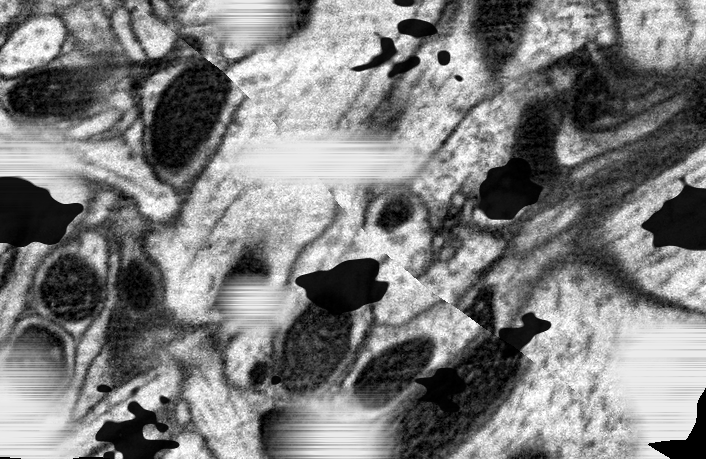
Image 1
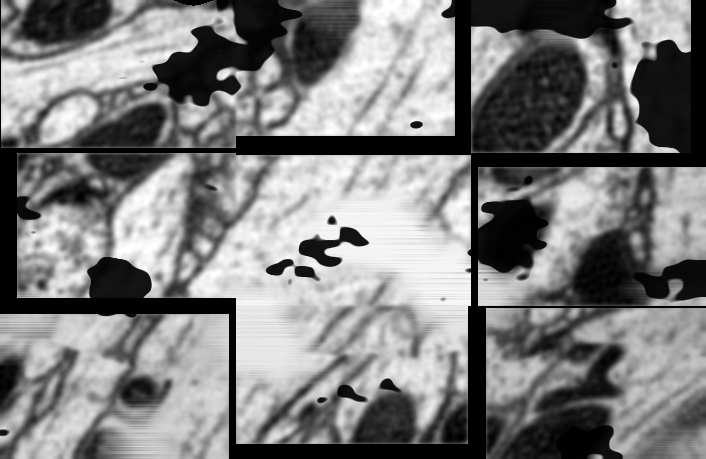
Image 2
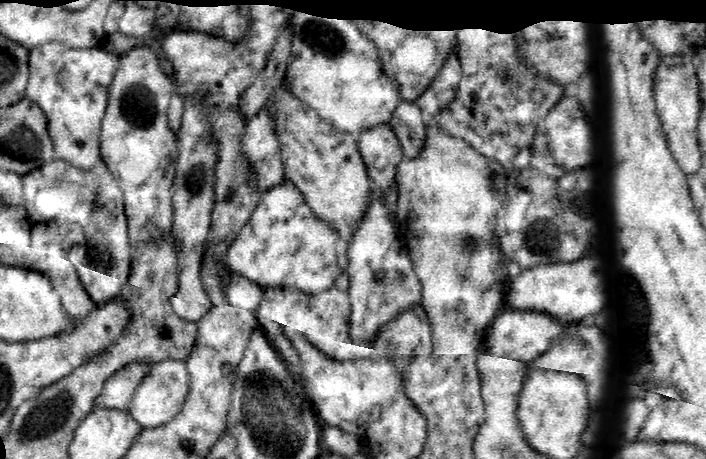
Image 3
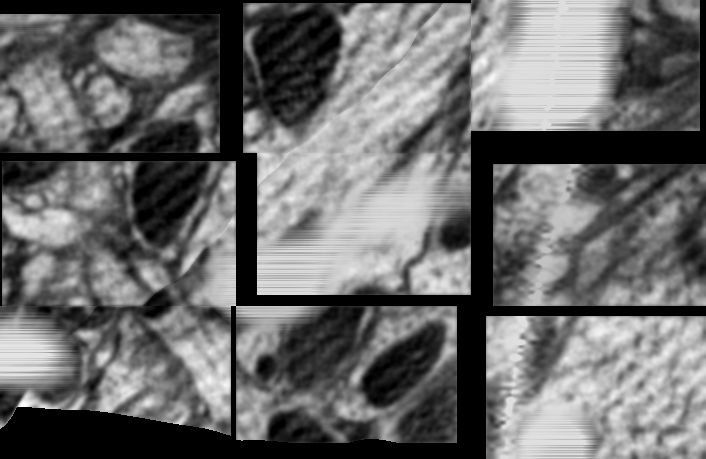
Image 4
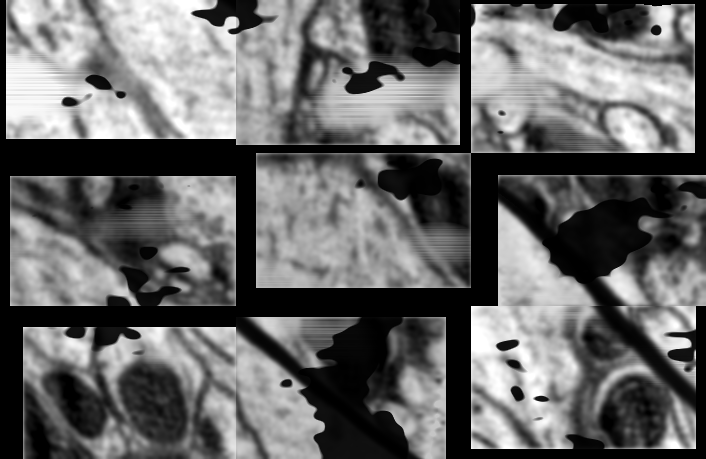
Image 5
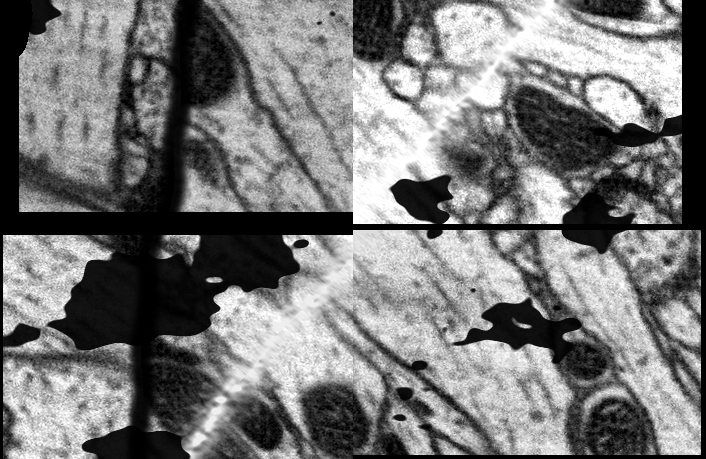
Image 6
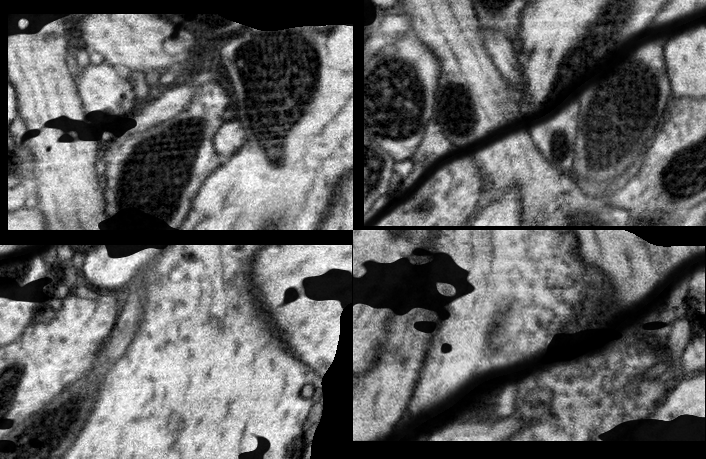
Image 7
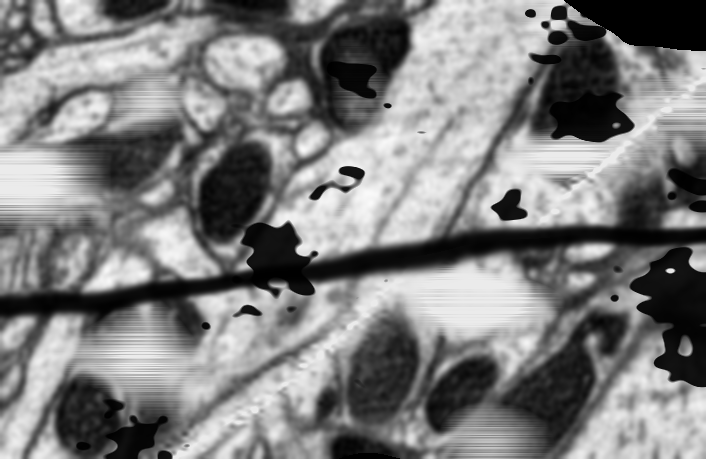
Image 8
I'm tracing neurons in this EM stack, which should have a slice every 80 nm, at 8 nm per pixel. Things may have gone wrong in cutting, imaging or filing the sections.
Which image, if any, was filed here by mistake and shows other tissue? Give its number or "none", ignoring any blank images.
3

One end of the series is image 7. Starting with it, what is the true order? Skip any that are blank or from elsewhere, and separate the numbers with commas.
7, 4, 1, 8, 5, 6, 2

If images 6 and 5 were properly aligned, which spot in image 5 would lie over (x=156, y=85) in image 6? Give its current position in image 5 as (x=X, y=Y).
(x=336, y=78)

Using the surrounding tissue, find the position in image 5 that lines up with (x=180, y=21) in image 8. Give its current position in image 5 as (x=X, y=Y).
(x=545, y=29)

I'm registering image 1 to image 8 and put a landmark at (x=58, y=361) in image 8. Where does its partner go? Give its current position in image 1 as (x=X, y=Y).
(x=9, y=317)

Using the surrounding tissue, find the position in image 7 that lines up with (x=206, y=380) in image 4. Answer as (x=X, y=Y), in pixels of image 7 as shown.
(x=489, y=167)

